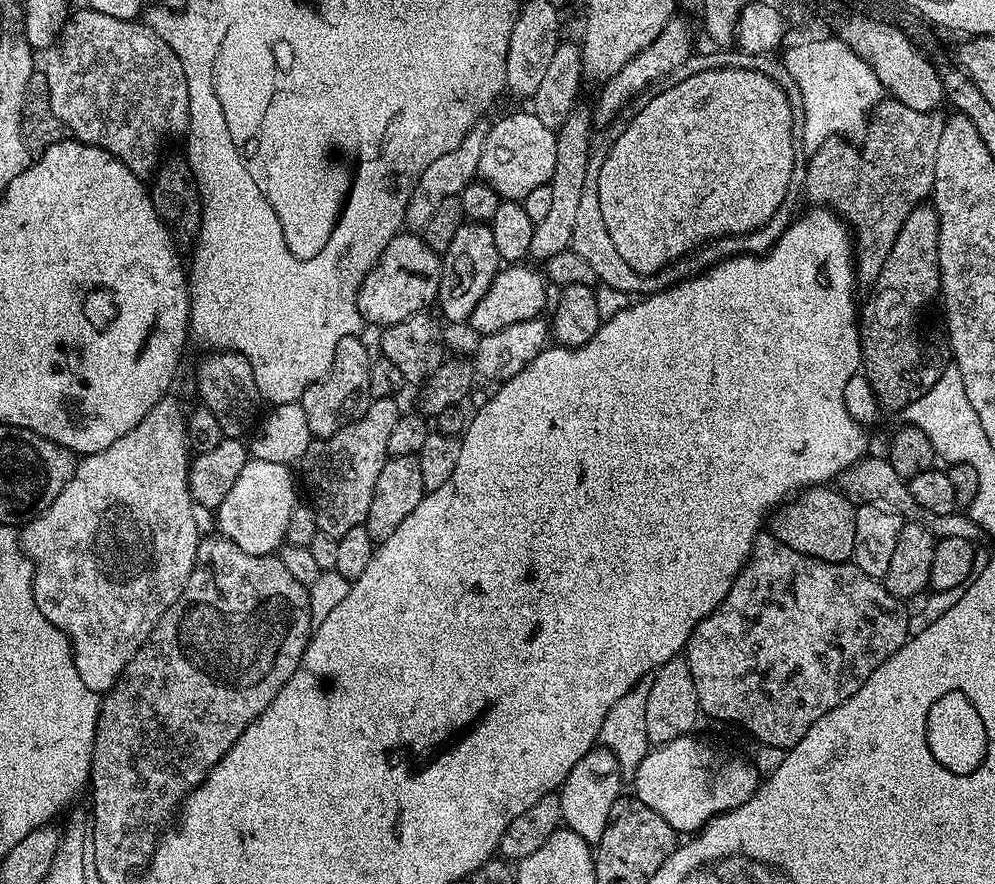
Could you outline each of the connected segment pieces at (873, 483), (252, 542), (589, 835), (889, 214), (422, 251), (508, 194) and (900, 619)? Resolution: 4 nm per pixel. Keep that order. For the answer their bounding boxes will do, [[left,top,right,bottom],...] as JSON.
[[838,455,978,541],[219,458,298,556],[558,746,622,845],[803,98,944,285],[356,230,440,326],[478,110,558,202],[682,534,909,750]]

